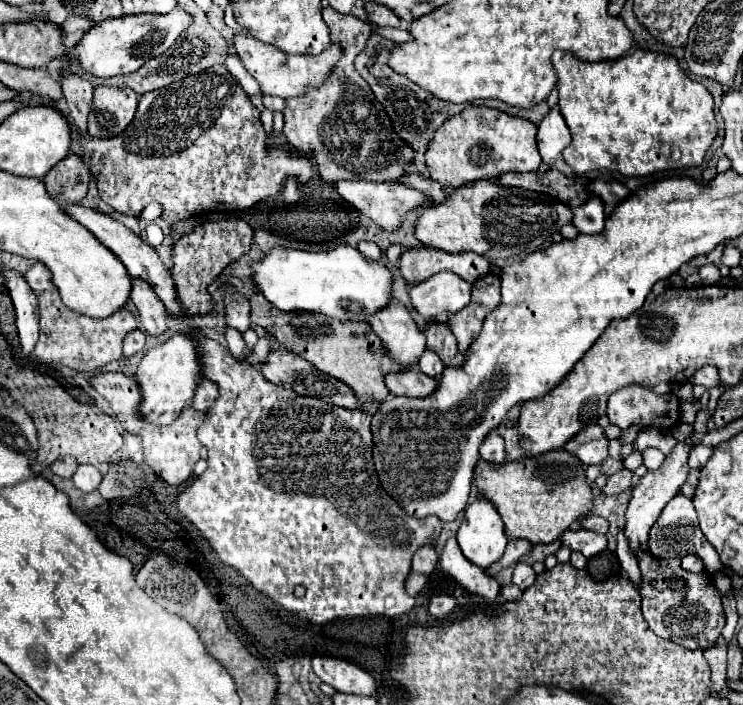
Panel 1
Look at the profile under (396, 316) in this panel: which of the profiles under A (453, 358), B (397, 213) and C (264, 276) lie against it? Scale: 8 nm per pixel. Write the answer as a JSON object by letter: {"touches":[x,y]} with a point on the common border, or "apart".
{"A":{"touches":[425,340]},"B":"apart","C":{"touches":[379,309]}}

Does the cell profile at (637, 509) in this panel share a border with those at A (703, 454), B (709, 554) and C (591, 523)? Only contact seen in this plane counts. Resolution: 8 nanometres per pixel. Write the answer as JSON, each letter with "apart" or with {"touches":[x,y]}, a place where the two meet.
{"A":{"touches":[688,459]},"B":{"touches":[658,517]},"C":"apart"}

